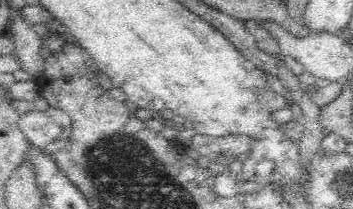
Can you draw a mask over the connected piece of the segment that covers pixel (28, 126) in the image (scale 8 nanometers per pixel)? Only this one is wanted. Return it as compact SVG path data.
M28 111L18 117L18 127L30 145L45 149L52 141L61 137L58 123L46 115L45 111Z

